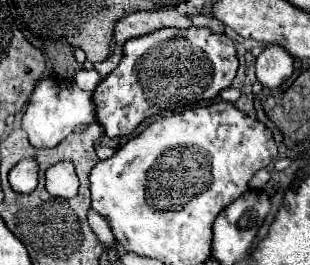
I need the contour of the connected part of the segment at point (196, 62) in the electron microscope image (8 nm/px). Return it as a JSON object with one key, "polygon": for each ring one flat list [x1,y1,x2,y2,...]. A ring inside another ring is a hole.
{"polygon":[[158,29,156,33,148,33,148,37,136,37,126,41,124,55,120,65,100,81,94,91,94,103,98,111,98,123,104,127,108,137,124,137,132,135,134,129,148,117,158,115,160,111,176,111,194,105,194,101,210,101,218,97,218,93,230,87,238,69,236,47,230,37,224,33,214,33,210,29]]}

